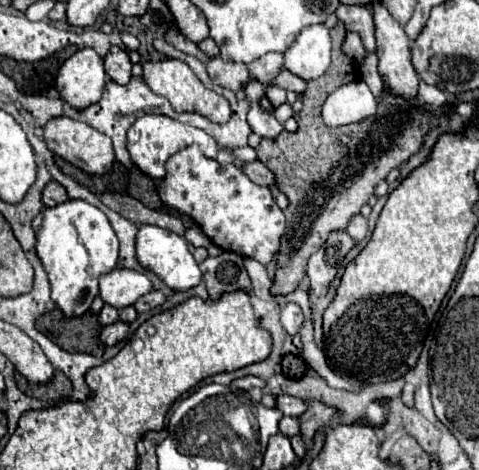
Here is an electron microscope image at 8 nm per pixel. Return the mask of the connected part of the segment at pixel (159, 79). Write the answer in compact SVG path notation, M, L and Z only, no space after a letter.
M158 60L144 64L144 82L150 86L154 94L162 94L170 100L172 108L178 112L198 112L212 122L224 124L230 120L230 104L224 96L208 90L200 78L190 70L190 66L182 60Z

